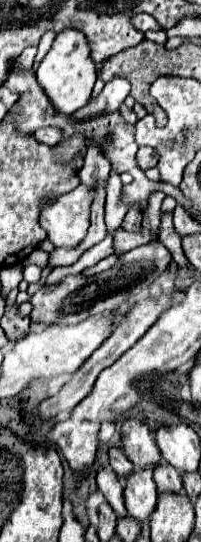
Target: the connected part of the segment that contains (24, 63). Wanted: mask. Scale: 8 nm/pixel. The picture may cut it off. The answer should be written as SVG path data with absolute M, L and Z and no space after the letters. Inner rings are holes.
M36 47L26 48L22 52L22 54L16 59L17 69L21 71L26 71L27 69L32 68L36 53L37 53Z

